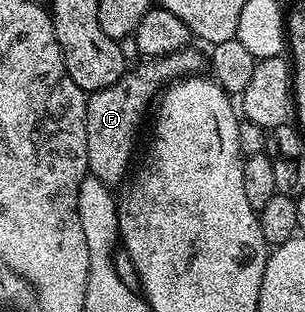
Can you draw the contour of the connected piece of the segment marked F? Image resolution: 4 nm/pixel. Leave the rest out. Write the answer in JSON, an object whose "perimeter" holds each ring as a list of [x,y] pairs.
{"perimeter":[[[188,47],[143,64],[147,65],[139,65],[136,69],[134,66],[123,74],[120,81],[113,83],[113,87],[105,87],[90,94],[87,99],[87,167],[90,176],[101,179],[101,183],[112,187],[122,186],[132,168],[131,152],[135,149],[135,140],[139,137],[139,128],[143,125],[147,104],[151,100],[152,104],[168,83],[180,77],[198,74],[202,65],[204,68],[205,57],[204,54],[202,57],[195,47]]]}

